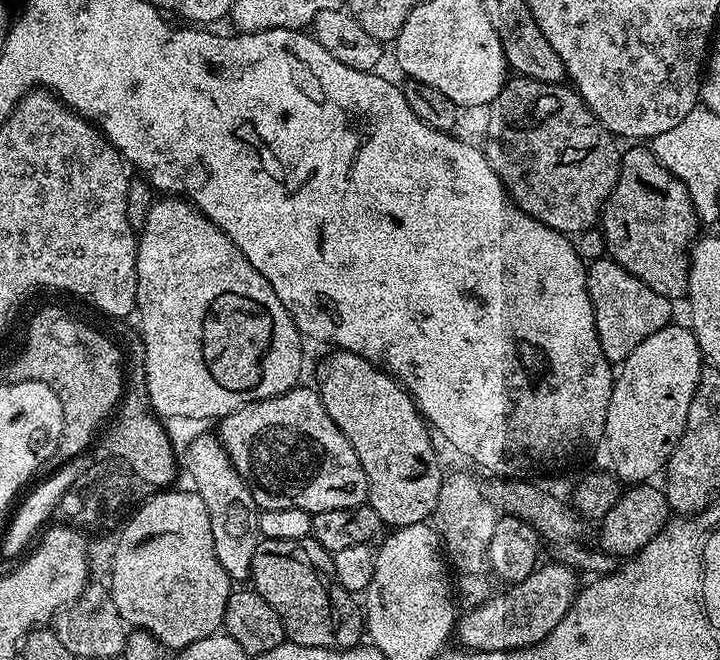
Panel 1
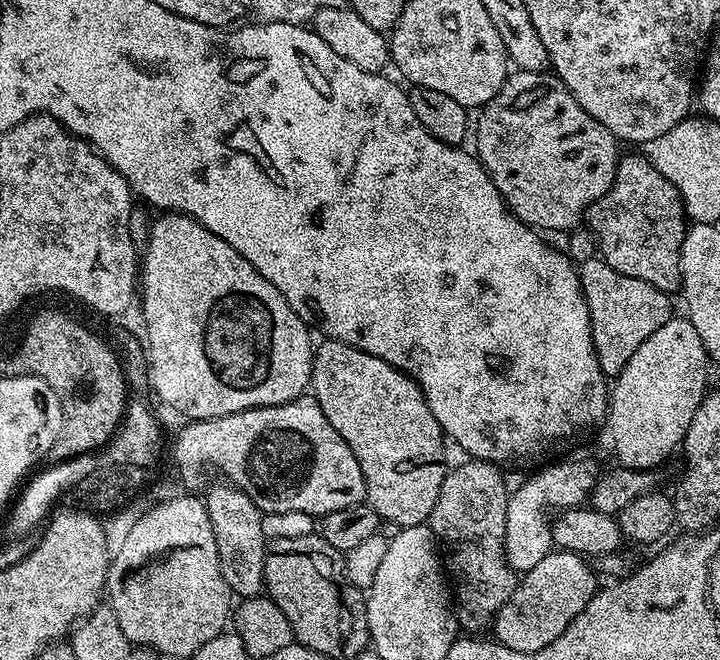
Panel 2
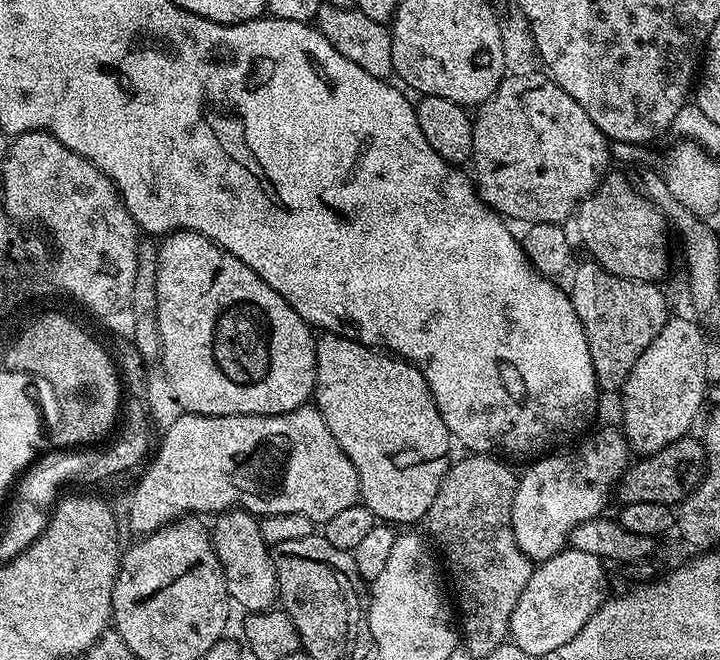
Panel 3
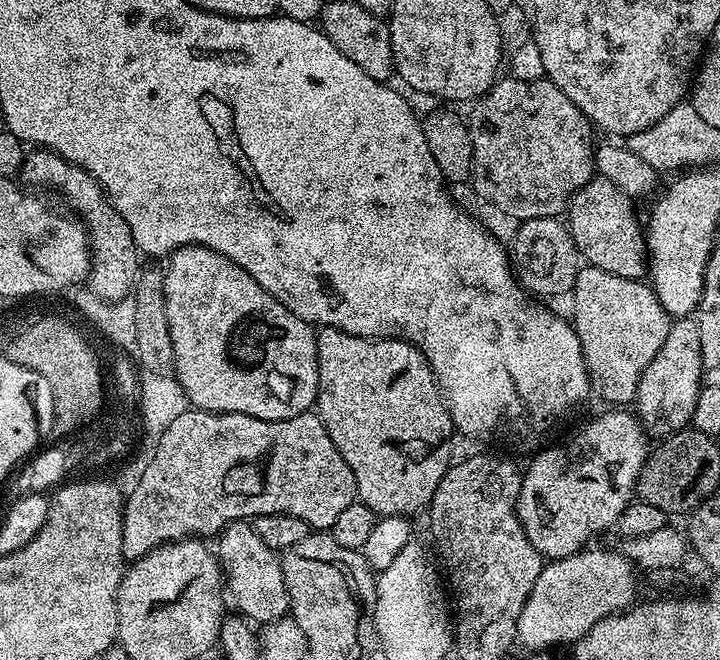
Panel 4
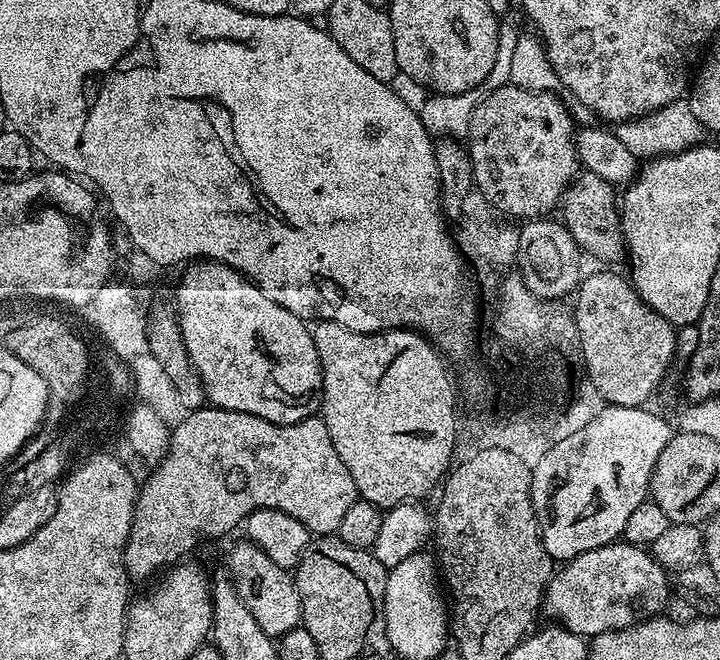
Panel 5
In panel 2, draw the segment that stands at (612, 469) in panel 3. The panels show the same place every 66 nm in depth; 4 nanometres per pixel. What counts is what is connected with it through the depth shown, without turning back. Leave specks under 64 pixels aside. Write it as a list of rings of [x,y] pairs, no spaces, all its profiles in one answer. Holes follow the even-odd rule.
[[[568,458],[557,459],[560,460],[557,464],[549,463],[533,471],[531,473],[533,476],[508,497],[504,557],[508,559],[508,565],[518,574],[529,572],[531,568],[538,566],[538,562],[542,562],[542,558],[546,558],[549,552],[553,551],[552,525],[548,508],[583,505],[596,487],[598,467],[596,468],[594,461],[564,459]]]

